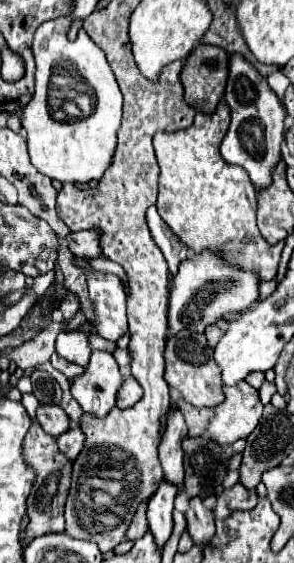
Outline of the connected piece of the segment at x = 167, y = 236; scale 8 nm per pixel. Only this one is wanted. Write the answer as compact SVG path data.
M150 206L146 212L146 222L150 228L150 234L154 238L154 242L158 244L158 248L162 250L166 262L168 262L168 270L172 276L176 276L178 266L182 260L186 260L186 244L180 242L180 238L170 230L170 226L166 226L166 222L160 218L156 206Z

